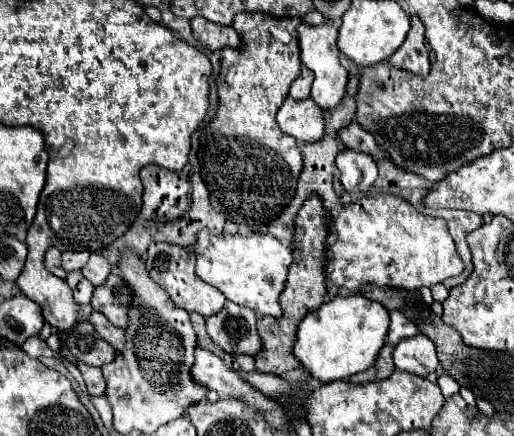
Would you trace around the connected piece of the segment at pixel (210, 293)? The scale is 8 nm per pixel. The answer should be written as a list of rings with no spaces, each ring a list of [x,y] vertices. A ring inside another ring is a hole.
[[[152,244],[152,248],[148,248],[146,266],[148,266],[150,278],[172,296],[174,304],[178,304],[180,308],[184,308],[188,312],[212,316],[212,314],[220,312],[226,298],[222,292],[216,292],[216,288],[212,288],[210,284],[204,284],[204,280],[200,280],[196,276],[194,264],[196,264],[196,254],[190,248],[180,248],[174,244]]]

